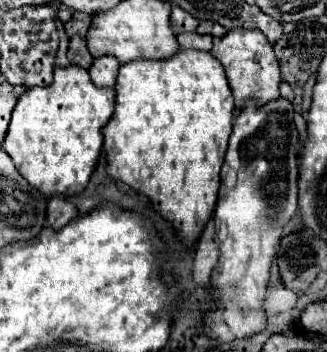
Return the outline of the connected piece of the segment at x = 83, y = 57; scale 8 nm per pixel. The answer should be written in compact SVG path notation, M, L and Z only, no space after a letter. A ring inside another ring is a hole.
M73 35L71 37L67 57L69 57L71 63L75 63L75 65L79 65L83 69L89 69L91 61L93 61L93 57L91 57L91 53L87 49L87 43L85 43L85 39L81 35Z

